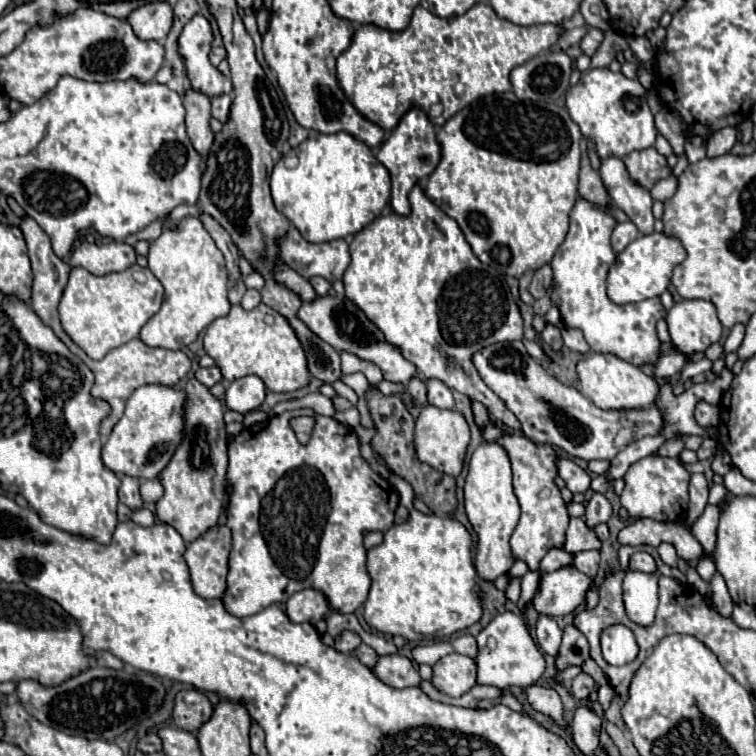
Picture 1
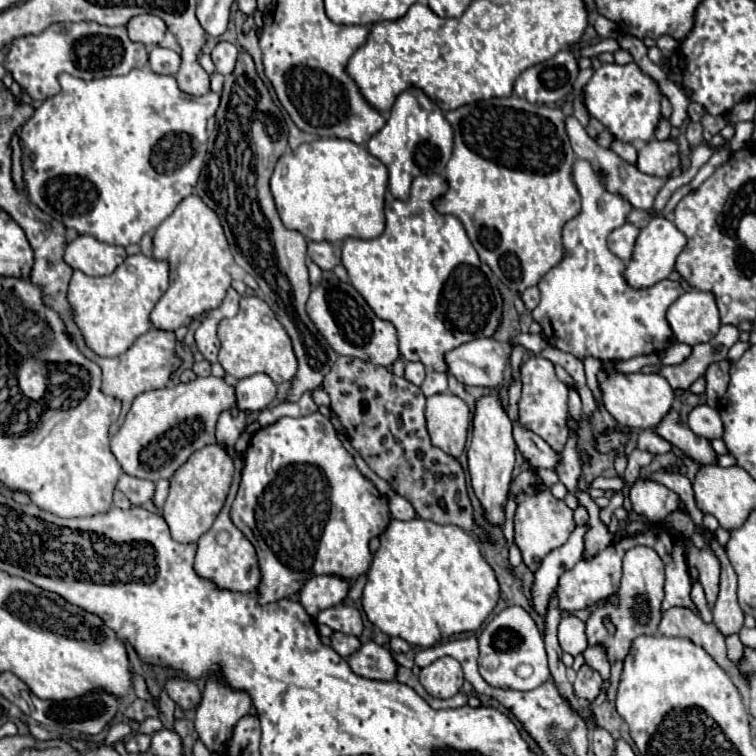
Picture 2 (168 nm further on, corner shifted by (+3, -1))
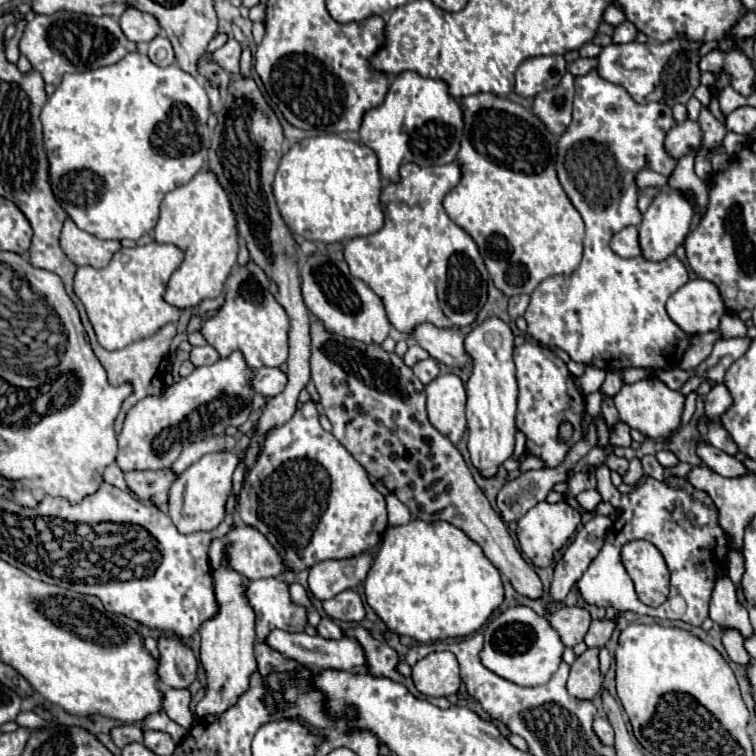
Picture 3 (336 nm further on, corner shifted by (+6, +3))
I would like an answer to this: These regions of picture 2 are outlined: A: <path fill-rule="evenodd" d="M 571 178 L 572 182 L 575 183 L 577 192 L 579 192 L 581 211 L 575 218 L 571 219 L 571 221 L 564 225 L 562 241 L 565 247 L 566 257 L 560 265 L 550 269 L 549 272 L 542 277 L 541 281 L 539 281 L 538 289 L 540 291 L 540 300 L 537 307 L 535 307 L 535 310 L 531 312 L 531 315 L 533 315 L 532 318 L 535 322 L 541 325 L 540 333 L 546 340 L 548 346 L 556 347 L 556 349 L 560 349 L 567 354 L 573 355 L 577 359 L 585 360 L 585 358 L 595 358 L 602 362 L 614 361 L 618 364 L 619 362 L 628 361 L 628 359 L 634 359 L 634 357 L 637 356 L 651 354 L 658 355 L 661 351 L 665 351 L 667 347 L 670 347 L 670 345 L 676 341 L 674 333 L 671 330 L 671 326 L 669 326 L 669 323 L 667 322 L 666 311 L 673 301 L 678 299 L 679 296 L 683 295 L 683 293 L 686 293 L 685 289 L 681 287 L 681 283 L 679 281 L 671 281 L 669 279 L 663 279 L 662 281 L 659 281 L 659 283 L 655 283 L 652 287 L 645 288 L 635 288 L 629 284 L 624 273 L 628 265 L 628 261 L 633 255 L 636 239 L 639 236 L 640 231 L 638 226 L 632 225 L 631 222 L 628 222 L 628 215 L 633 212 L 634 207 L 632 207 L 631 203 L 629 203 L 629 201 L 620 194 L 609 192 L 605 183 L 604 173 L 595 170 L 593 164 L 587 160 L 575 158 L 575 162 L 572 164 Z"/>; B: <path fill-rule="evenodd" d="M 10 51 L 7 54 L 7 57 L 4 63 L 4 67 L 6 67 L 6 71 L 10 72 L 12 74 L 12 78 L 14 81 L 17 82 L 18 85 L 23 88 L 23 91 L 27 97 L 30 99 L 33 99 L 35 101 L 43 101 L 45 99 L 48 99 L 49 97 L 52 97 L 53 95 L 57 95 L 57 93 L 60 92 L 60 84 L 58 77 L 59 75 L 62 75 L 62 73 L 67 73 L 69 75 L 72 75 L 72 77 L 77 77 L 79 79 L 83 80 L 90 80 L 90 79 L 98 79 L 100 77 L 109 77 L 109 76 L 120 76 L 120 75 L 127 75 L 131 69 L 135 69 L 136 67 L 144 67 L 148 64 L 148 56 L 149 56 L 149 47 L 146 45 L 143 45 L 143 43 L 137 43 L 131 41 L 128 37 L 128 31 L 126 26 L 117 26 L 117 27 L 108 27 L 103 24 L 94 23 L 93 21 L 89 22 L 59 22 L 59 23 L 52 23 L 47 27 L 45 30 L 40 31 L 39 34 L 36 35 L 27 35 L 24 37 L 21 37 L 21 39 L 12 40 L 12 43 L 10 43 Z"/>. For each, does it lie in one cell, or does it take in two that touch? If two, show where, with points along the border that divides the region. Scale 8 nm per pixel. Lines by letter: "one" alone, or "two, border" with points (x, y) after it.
A: two, border (627, 222), (617, 227), (606, 238), (607, 247), (627, 262)
B: one

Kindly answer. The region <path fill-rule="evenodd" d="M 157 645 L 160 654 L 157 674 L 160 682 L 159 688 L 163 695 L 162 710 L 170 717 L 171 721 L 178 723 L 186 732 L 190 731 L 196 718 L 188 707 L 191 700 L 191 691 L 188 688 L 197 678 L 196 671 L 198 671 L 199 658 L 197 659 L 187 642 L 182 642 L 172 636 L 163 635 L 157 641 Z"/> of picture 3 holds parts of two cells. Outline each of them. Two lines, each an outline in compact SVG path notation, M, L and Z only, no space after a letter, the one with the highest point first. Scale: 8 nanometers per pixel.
M163 635L157 641L160 659L157 668L159 682L172 689L189 688L196 680L199 658L187 642Z
M159 684L159 688L162 691L162 710L171 721L178 723L180 727L187 731L190 731L190 728L195 723L195 715L190 712L188 707L191 700L191 691L188 688L186 689L172 689L167 685Z

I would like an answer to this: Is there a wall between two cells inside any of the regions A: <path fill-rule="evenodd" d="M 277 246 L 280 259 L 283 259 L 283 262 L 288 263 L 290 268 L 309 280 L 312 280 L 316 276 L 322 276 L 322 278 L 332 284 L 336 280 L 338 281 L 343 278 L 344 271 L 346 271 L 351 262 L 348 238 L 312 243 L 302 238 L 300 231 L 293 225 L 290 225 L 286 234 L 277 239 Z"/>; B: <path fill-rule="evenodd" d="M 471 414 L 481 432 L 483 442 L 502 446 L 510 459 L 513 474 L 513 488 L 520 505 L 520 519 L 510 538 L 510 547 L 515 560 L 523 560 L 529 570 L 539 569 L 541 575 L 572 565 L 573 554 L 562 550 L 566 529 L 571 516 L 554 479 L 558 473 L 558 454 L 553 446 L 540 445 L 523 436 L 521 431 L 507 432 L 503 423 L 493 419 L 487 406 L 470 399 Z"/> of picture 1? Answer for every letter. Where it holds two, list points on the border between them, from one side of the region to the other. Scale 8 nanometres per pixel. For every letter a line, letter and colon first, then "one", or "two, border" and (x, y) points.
A: one
B: two, border (561, 547), (554, 546), (541, 559), (538, 564), (539, 568)

